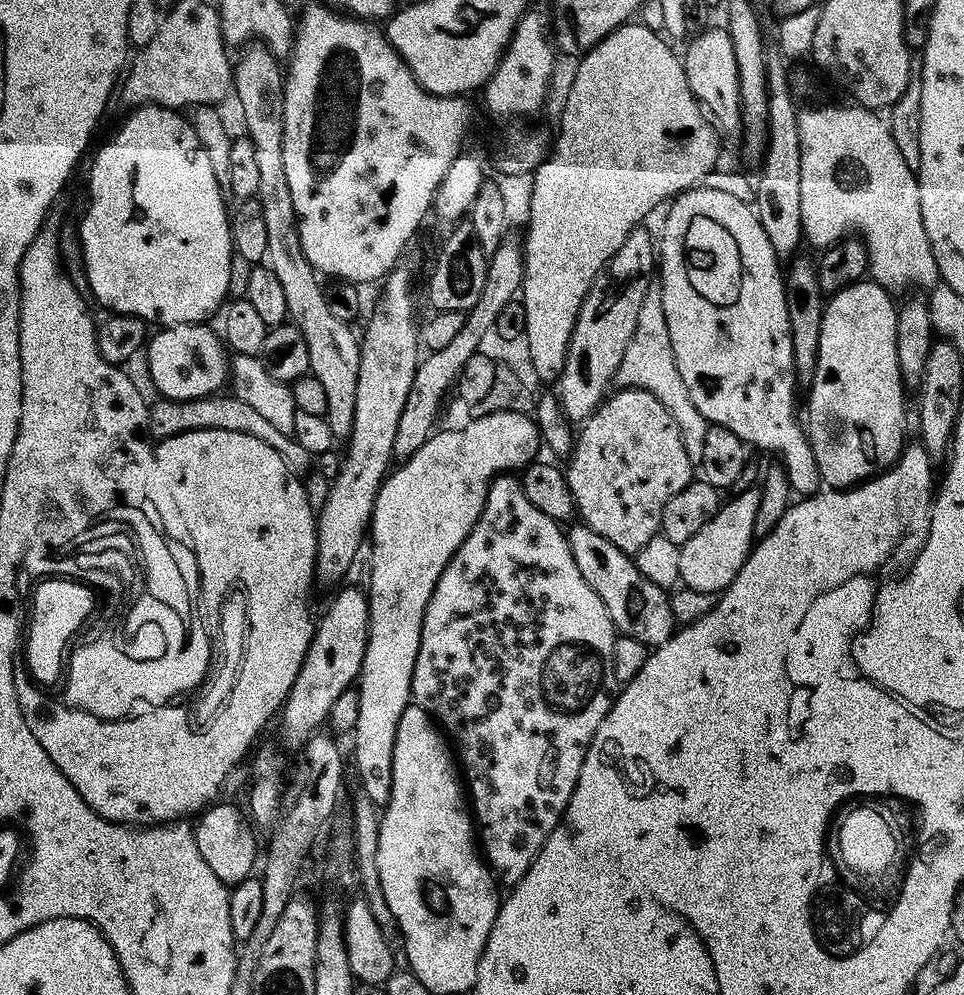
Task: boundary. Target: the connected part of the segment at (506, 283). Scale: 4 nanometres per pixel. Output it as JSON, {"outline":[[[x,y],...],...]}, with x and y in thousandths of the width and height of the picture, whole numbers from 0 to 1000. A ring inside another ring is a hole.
{"outline":[[[527,235],[523,238],[517,251],[506,263],[504,275],[504,287],[492,304],[492,308],[483,316],[479,332],[475,332],[474,339],[459,352],[444,354],[432,368],[429,384],[425,384],[425,397],[421,399],[421,405],[417,408],[417,417],[413,419],[413,433],[409,435],[408,459],[412,463],[424,462],[429,455],[438,452],[440,445],[445,442],[448,435],[453,433],[452,420],[456,416],[456,408],[461,404],[461,397],[467,394],[472,387],[479,368],[497,352],[500,336],[513,327],[517,315],[521,308],[525,308],[544,288],[544,247],[540,238]]]}

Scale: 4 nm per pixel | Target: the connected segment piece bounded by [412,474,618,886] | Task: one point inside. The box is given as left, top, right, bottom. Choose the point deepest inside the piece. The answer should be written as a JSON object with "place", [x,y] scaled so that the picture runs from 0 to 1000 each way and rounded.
{"place":[533,666]}

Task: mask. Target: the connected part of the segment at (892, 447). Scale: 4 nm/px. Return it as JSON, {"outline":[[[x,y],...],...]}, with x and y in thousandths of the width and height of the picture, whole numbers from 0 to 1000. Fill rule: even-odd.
{"outline":[[[896,279],[866,294],[855,307],[853,340],[849,344],[846,375],[838,398],[836,437],[849,464],[851,481],[860,491],[895,486],[925,469],[938,453],[938,393],[929,355],[929,312],[920,289]]]}

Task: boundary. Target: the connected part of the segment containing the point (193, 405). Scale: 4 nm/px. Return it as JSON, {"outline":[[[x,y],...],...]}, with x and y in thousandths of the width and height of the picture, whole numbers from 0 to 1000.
{"outline":[[[221,396],[218,398],[211,398],[204,402],[172,402],[169,400],[163,401],[163,406],[160,405],[154,412],[154,424],[151,427],[152,433],[157,435],[159,439],[169,440],[172,438],[187,438],[191,434],[204,434],[205,432],[239,432],[240,434],[250,434],[251,436],[259,436],[259,440],[272,440],[272,444],[276,444],[276,448],[280,448],[284,451],[288,457],[295,461],[297,468],[301,474],[304,474],[306,478],[312,480],[318,479],[317,476],[324,470],[324,462],[326,462],[325,455],[317,452],[317,448],[313,448],[309,445],[306,438],[301,436],[293,436],[287,429],[283,429],[282,425],[279,425],[273,417],[268,416],[262,409],[255,407],[243,398],[242,396]]]}

